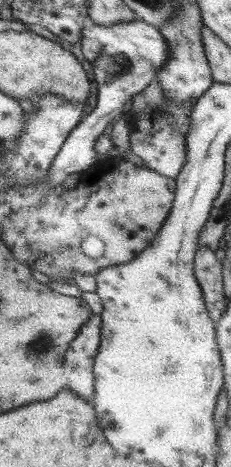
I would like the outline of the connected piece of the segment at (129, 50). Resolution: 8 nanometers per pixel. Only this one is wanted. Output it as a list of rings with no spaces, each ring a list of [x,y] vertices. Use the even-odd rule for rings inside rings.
[[[134,18],[128,23],[116,25],[87,25],[81,31],[78,47],[84,59],[92,66],[98,96],[95,108],[85,115],[66,136],[50,165],[46,182],[49,187],[60,185],[70,173],[81,175],[96,165],[94,141],[109,130],[114,119],[122,115],[122,105],[145,89],[155,79],[155,73],[164,65],[168,48],[158,30],[142,20]]]

